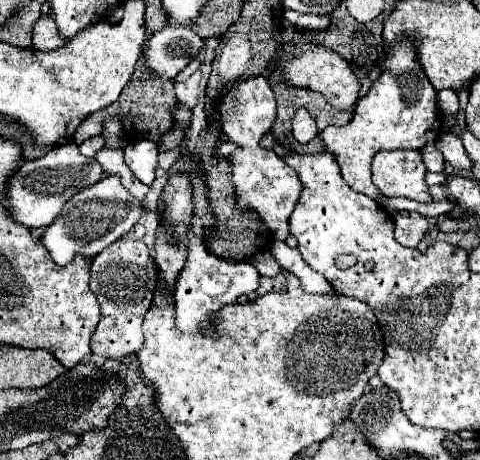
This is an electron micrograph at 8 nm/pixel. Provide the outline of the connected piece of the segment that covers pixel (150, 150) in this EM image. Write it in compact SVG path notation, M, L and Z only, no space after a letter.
M133 141L125 147L125 161L145 185L151 185L157 169L157 145L151 141Z

